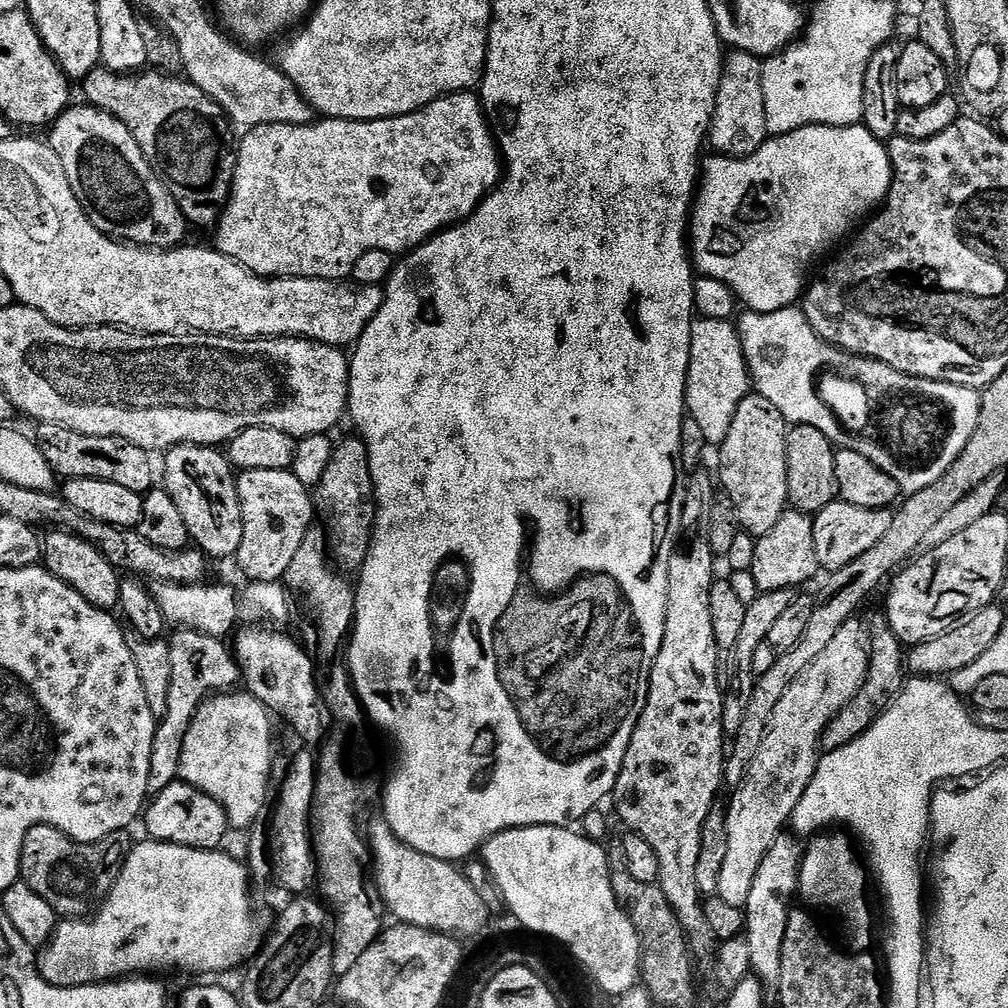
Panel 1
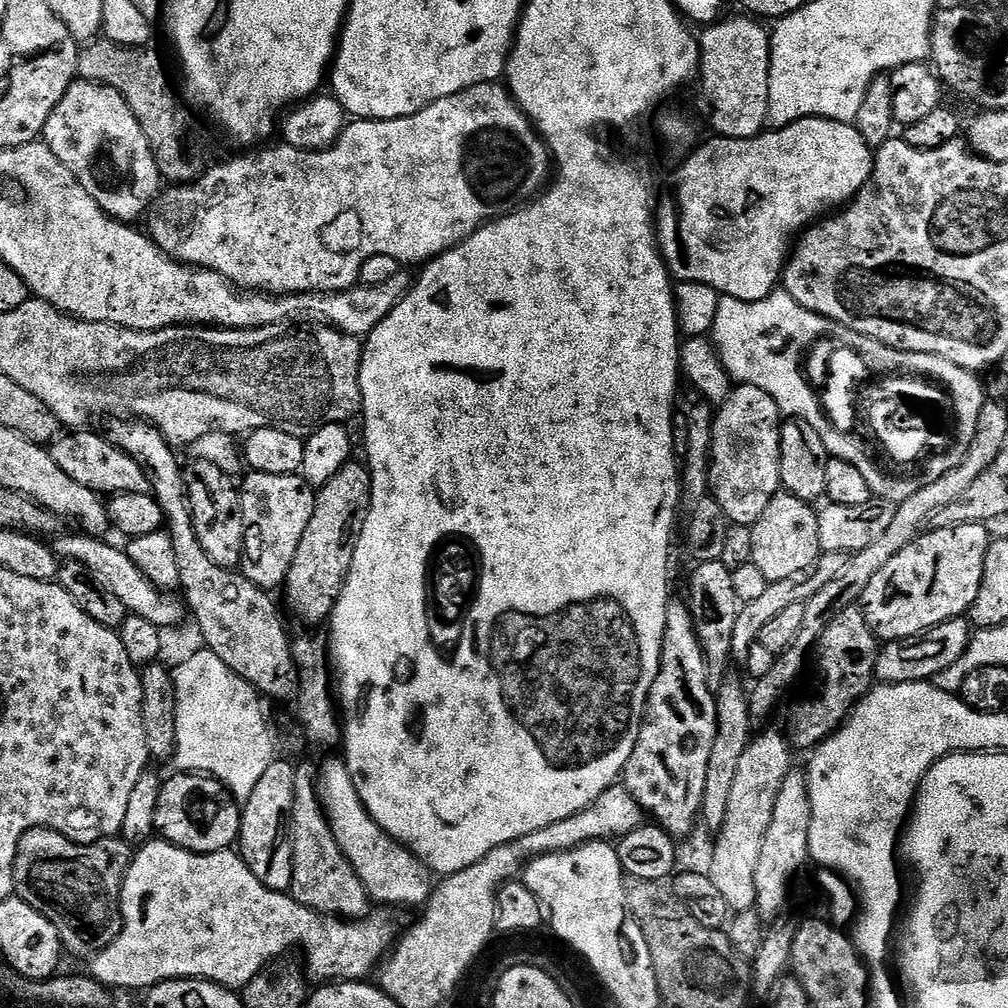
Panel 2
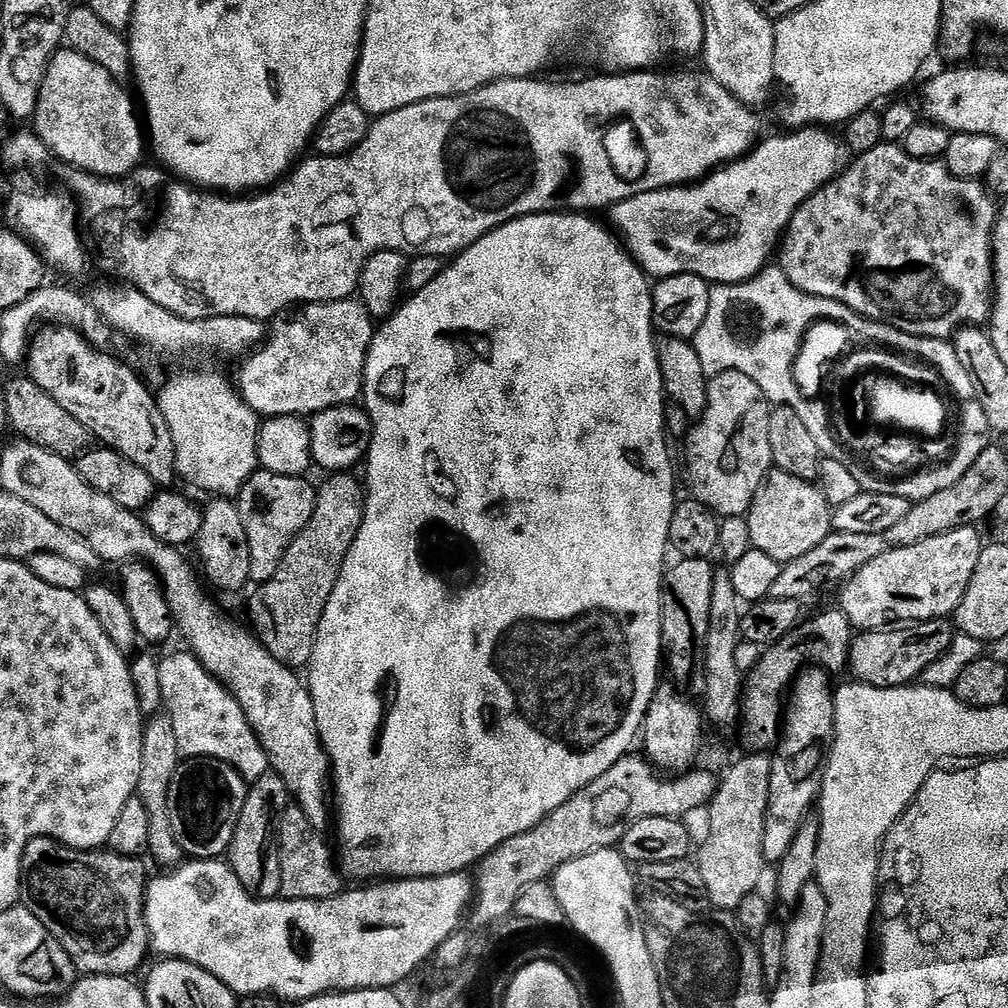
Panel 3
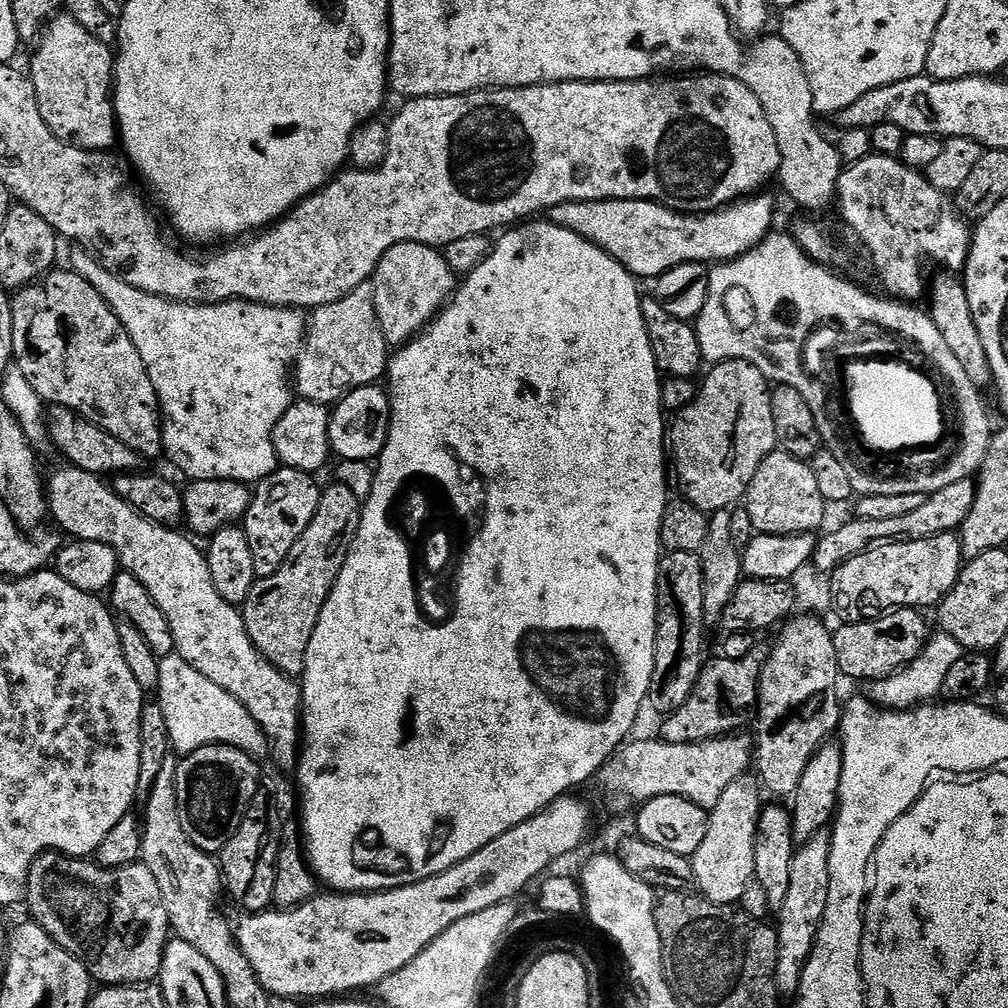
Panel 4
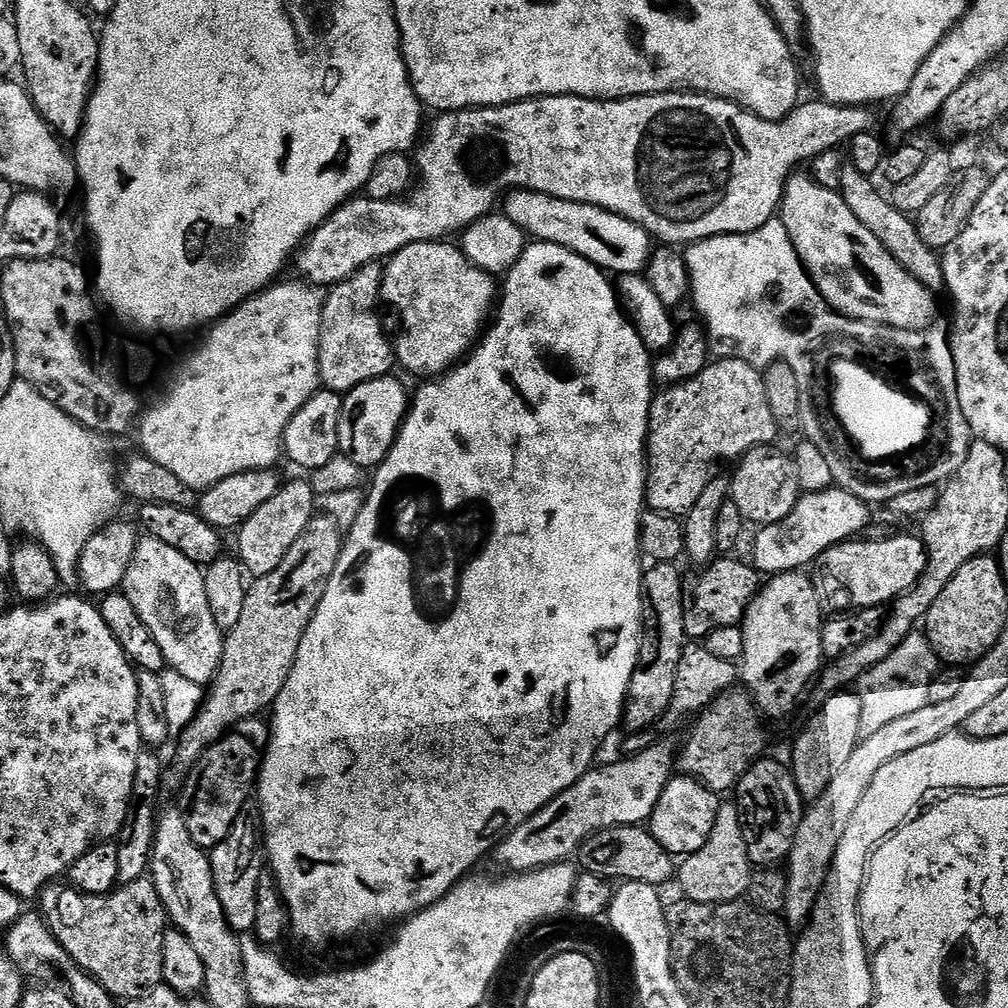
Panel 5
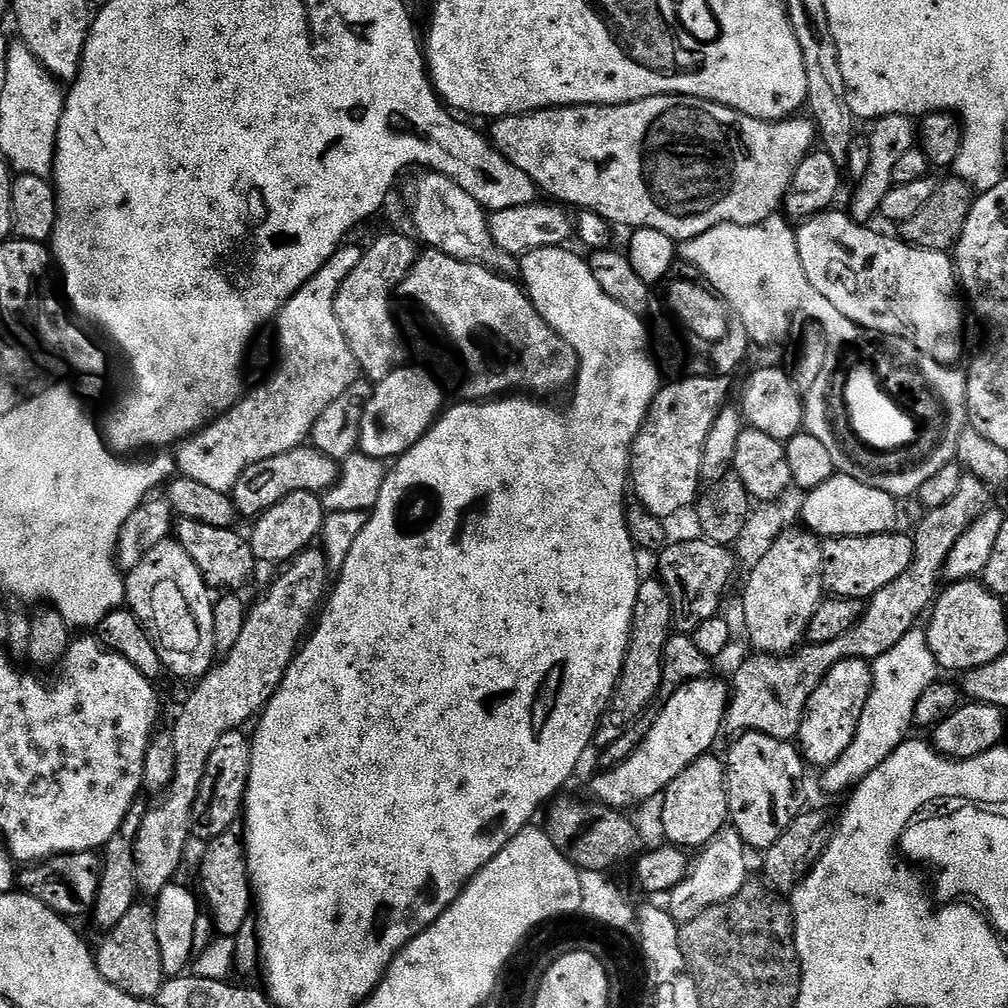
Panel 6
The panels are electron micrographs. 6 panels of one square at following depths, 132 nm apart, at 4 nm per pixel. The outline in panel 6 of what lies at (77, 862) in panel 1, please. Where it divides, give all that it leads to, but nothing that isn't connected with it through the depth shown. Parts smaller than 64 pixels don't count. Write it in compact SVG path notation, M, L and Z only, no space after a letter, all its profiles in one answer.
M138 902L130 914L118 922L118 926L107 929L103 936L104 941L94 948L96 965L101 974L111 984L118 986L118 990L137 996L140 1000L159 997L166 973L162 966L162 954L158 950L155 907L151 903Z

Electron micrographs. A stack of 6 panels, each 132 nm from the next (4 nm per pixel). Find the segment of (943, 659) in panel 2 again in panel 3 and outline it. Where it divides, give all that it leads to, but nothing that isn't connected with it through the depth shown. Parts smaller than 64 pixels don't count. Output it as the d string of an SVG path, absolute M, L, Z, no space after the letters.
M951 619L917 620L907 626L889 626L879 630L864 630L853 639L848 668L853 672L855 679L862 684L878 686L879 688L903 688L919 681L926 666L930 666L950 650L954 624Z

